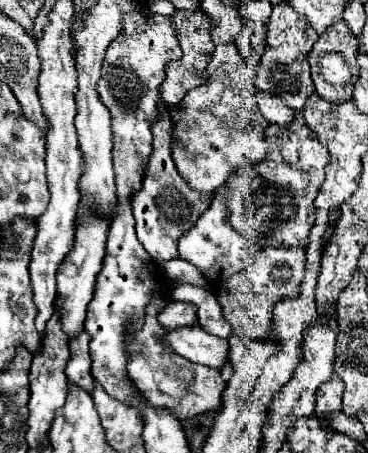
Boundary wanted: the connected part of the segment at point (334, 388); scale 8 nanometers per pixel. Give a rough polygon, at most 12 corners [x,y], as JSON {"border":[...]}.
{"border":[[334,375],[316,393],[316,415],[342,409],[342,379]]}

